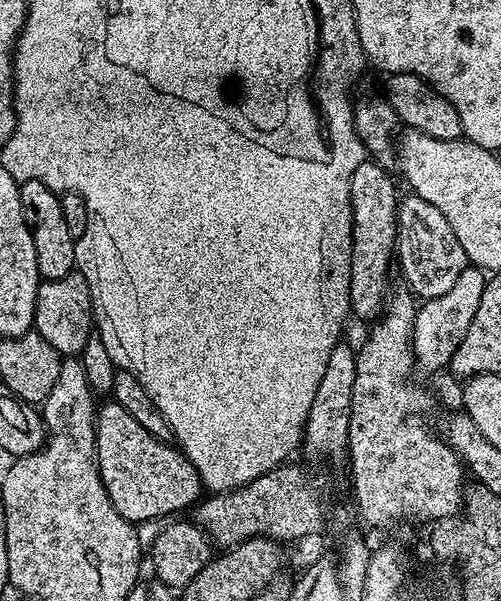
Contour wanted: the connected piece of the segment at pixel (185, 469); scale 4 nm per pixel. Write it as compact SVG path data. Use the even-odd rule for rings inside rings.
M107 403L97 408L96 422L96 449L98 450L98 472L104 481L104 489L120 517L124 517L132 524L140 524L149 519L170 517L173 511L182 511L193 508L203 498L204 488L202 479L196 469L186 460L185 455L177 446L160 441L139 425L133 417L118 403Z

